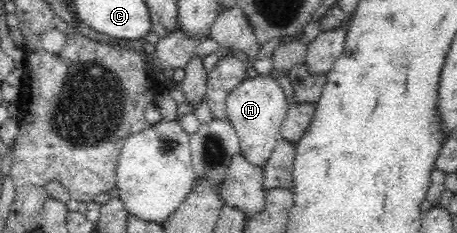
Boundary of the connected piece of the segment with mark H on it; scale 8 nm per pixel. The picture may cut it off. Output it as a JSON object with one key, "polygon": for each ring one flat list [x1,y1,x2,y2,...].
{"polygon":[[264,73,246,77,228,94,226,105,227,119,234,125,240,137,241,153,250,163,263,168,280,137,281,126,289,110,280,82,276,77]]}

